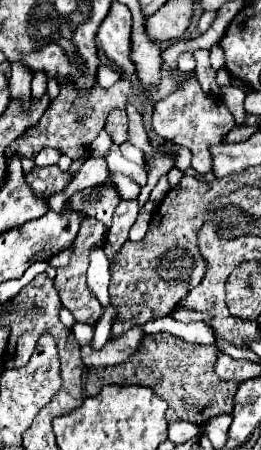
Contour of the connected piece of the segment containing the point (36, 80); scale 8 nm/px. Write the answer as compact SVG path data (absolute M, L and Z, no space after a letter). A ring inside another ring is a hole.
M43 74L33 76L33 102L39 102L47 92L47 78Z

